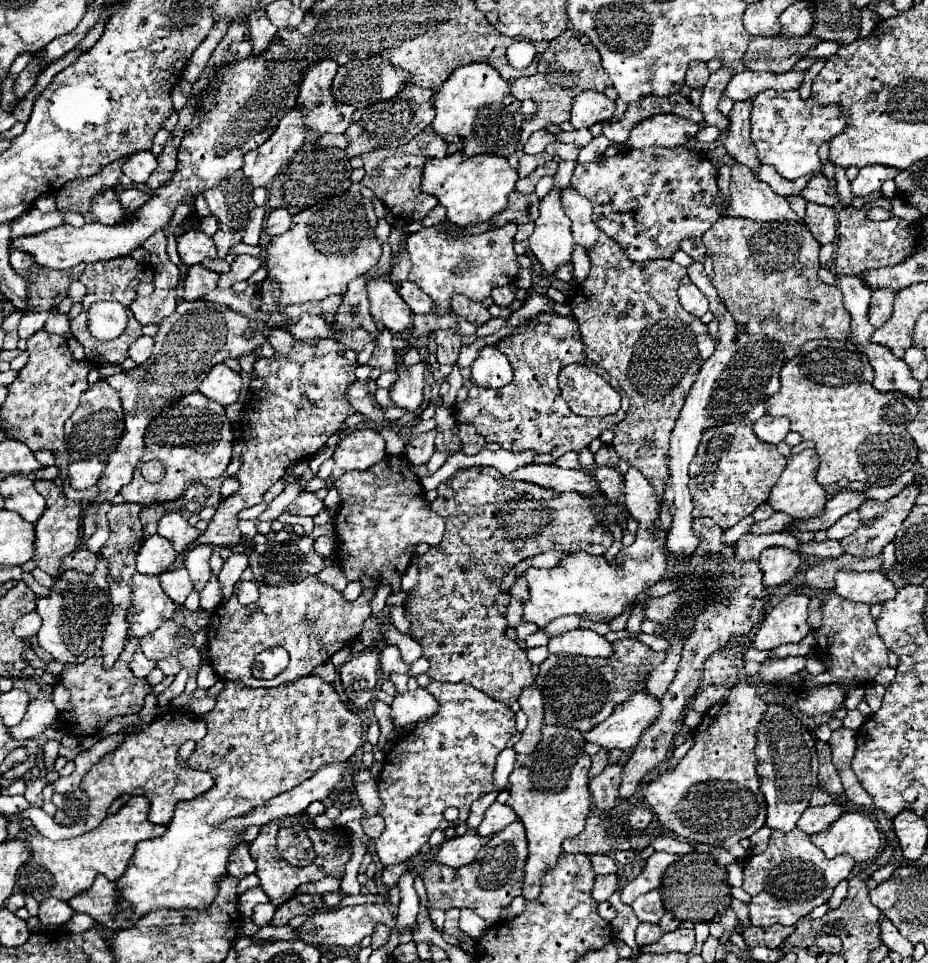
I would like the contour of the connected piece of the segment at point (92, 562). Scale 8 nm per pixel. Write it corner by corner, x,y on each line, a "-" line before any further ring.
75,549
67,557
63,557
59,575
65,573
67,569
77,569
77,571
83,571
83,573
93,573
95,565
97,565
97,555
95,553
91,553
89,549

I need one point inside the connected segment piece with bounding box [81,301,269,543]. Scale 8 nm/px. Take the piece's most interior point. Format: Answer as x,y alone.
195,337

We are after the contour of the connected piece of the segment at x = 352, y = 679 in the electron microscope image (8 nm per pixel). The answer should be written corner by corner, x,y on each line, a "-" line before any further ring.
365,649
349,659
339,669
343,691
355,707
367,707
375,699
375,685
379,679
379,651

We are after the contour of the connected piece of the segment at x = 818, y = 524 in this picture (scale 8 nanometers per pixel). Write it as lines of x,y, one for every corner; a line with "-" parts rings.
843,491
837,493
833,499
827,501
825,509
821,515
817,517
809,517
809,519
795,519
793,525
785,531
785,533
799,533
799,531
819,531
819,529
829,529
839,517
843,517
845,513
859,509
861,503
865,503
869,497
859,493
859,491

